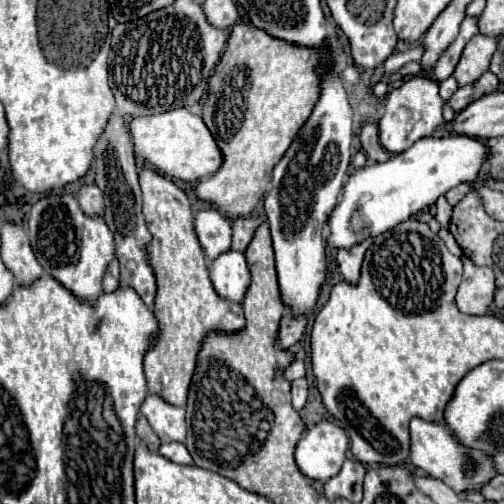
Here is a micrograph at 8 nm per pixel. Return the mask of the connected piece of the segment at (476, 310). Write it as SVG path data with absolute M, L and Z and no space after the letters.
M469 258L463 260L465 272L457 292L457 306L465 314L485 314L493 302L495 276L489 266L477 266Z

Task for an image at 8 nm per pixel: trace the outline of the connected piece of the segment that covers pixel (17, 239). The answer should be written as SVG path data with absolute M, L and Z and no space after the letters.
M9 222L3 224L1 242L3 242L3 246L1 246L3 264L13 272L15 282L19 286L31 286L45 274L29 246L27 232L21 226L15 226Z

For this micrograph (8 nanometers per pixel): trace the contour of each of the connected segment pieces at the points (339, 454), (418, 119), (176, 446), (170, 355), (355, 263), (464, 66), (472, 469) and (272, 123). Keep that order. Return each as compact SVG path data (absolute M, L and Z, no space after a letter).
M321 420L299 440L295 462L307 478L327 482L333 478L347 458L349 438L341 426L331 420Z
M419 74L415 78L405 80L403 86L399 86L387 96L385 114L379 120L381 146L389 154L399 154L405 152L409 146L413 146L413 142L433 136L433 132L443 124L443 104L445 102L439 96L439 84L431 76Z
M179 442L161 444L161 448L159 448L159 454L161 454L163 458L167 458L167 460L175 462L175 464L183 464L183 466L187 466L187 464L193 464L193 458L191 458L191 454L189 454L189 452L187 452L187 448L185 448L183 444L179 444Z
M141 170L139 184L143 190L143 214L153 234L149 244L149 262L157 278L155 318L161 322L161 336L145 356L145 376L149 392L167 404L185 406L189 384L197 366L197 354L211 330L233 334L245 326L243 308L221 298L211 284L205 254L193 230L193 216L187 194L155 170Z
M361 242L361 246L353 246L353 250L339 250L337 264L341 270L341 276L349 284L357 284L361 276L361 264L365 258L365 252L369 250L371 242Z
M483 34L473 36L465 46L461 60L453 72L457 84L467 86L467 84L473 84L477 78L481 78L481 74L487 72L489 68L495 48L497 48L495 38L485 38Z
M413 418L411 422L411 462L415 468L421 468L429 476L445 482L453 492L471 492L479 494L483 486L487 486L499 472L491 460L491 454L483 450L473 450L463 446L447 426L421 422Z
M233 26L227 50L209 78L209 88L201 102L203 122L223 154L221 168L213 176L203 178L195 188L195 194L201 202L213 204L219 212L225 212L231 222L249 216L255 210L267 192L273 166L291 146L301 122L309 118L309 110L313 110L313 102L317 102L317 64L321 58L323 56L317 50L305 50L301 46L289 46L289 42L277 42L277 38L269 38L269 34L253 26Z

